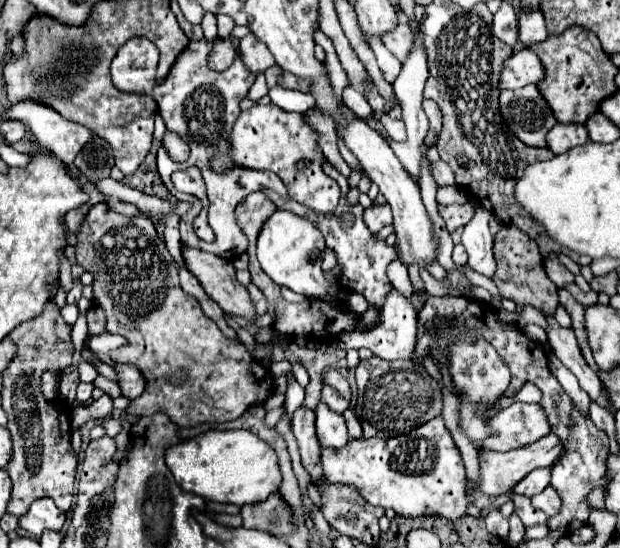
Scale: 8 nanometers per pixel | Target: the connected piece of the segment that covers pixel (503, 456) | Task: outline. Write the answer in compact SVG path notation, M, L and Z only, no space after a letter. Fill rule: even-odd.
M547 435L527 447L521 447L521 449L513 449L513 451L507 451L507 453L497 453L497 451L485 451L485 459L481 461L481 483L479 483L479 489L481 493L487 493L487 495L503 495L503 493L509 493L527 473L531 473L533 469L537 467L551 467L557 457L561 455L563 451L563 443L559 441L557 435Z

